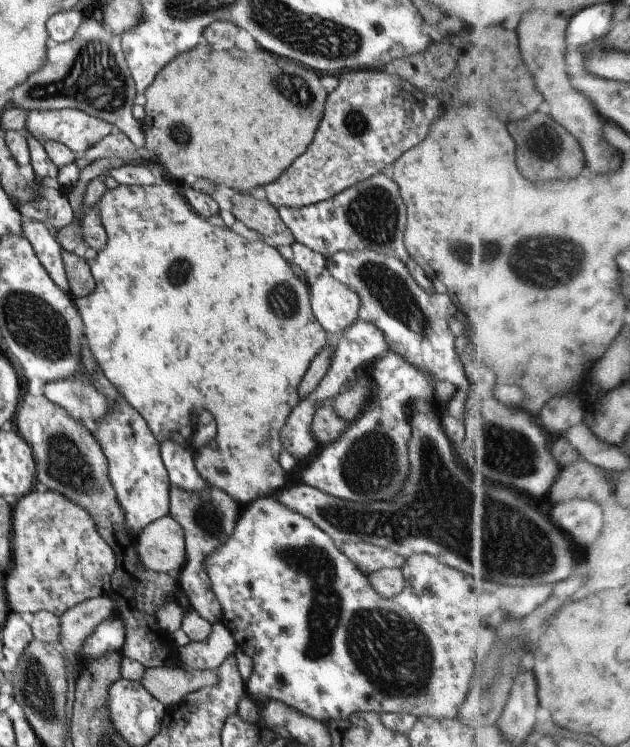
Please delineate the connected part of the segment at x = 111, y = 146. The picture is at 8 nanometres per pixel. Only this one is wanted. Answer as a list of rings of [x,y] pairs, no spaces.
[[[122,132],[110,133],[104,139],[97,142],[86,151],[84,159],[75,160],[78,167],[85,168],[87,162],[98,160],[99,158],[121,159],[126,163],[134,163],[138,160],[138,147]]]

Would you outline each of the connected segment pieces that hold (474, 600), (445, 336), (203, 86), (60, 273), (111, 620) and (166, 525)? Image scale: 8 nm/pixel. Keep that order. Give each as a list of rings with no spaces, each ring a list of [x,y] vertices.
[[[272,495],[257,498],[255,501],[252,501],[250,504],[242,508],[242,514],[240,515],[239,521],[236,523],[236,528],[234,528],[234,532],[226,541],[226,544],[221,545],[218,550],[215,550],[207,559],[205,559],[205,571],[210,577],[212,590],[214,591],[214,594],[217,596],[217,599],[221,604],[221,622],[230,629],[232,636],[235,638],[235,643],[237,646],[252,657],[253,671],[251,672],[249,679],[246,681],[246,692],[248,692],[248,696],[250,696],[254,702],[263,705],[265,705],[270,699],[281,700],[286,706],[302,711],[309,717],[319,720],[324,724],[327,724],[330,719],[346,718],[358,711],[374,711],[379,713],[412,713],[415,714],[417,718],[423,716],[431,716],[434,718],[456,717],[459,713],[460,707],[465,703],[465,700],[469,695],[469,691],[471,690],[470,682],[472,682],[473,675],[476,674],[476,670],[472,670],[472,664],[470,664],[470,662],[474,662],[474,664],[478,662],[486,664],[489,656],[493,654],[495,644],[498,638],[500,638],[500,628],[504,626],[504,624],[522,620],[522,618],[526,618],[526,616],[534,614],[538,608],[553,604],[552,590],[554,590],[554,585],[532,585],[527,587],[512,587],[510,585],[501,585],[495,581],[491,581],[489,578],[466,576],[466,573],[458,572],[458,569],[450,568],[449,565],[442,564],[442,561],[435,559],[434,555],[429,555],[428,553],[414,553],[406,559],[404,566],[402,566],[402,580],[404,582],[404,588],[400,591],[400,594],[397,594],[392,598],[380,596],[374,590],[374,588],[372,588],[369,578],[339,549],[339,546],[335,544],[332,538],[330,538],[329,534],[326,534],[321,528],[318,528],[318,525],[314,524],[313,520],[310,520],[310,518],[304,516],[302,513],[291,511],[290,508],[288,508],[285,504],[282,504],[278,499],[272,497]]]
[[[340,251],[327,259],[326,268],[336,280],[344,282],[358,294],[361,300],[359,320],[371,322],[380,328],[381,333],[384,333],[386,337],[387,343],[390,344],[391,351],[401,354],[421,371],[430,373],[433,376],[432,381],[435,383],[442,380],[452,382],[456,388],[456,400],[462,397],[463,399],[466,398],[469,394],[469,380],[455,349],[456,336],[450,330],[447,322],[450,317],[456,316],[459,312],[448,294],[427,293],[412,278],[407,265],[402,263],[399,258],[376,251]]]
[[[202,38],[192,50],[180,53],[176,59],[171,60],[156,75],[153,83],[146,88],[141,104],[147,115],[140,123],[145,134],[145,145],[150,150],[150,154],[161,166],[164,166],[170,172],[174,180],[176,180],[176,184],[181,185],[184,176],[190,172],[194,176],[202,176],[202,178],[214,180],[218,184],[228,184],[228,186],[238,188],[238,190],[246,193],[254,190],[256,186],[264,186],[264,184],[276,180],[309,147],[312,138],[314,138],[314,132],[318,128],[318,122],[322,118],[322,108],[324,108],[324,100],[326,98],[326,90],[320,84],[320,78],[312,70],[308,70],[308,68],[304,68],[304,66],[300,66],[300,64],[296,64],[292,60],[278,58],[278,56],[274,56],[270,52],[244,52],[237,46],[234,46],[234,50],[219,51]]]
[[[24,218],[23,236],[32,245],[38,260],[41,260],[52,280],[76,302],[77,299],[72,296],[71,286],[65,273],[65,264],[62,258],[64,248],[59,246],[44,223]]]
[[[110,616],[108,619],[104,619],[85,640],[81,654],[89,659],[97,659],[108,651],[120,653],[124,639],[123,622],[117,617]]]
[[[170,514],[145,526],[137,540],[141,567],[177,575],[185,565],[185,532]]]

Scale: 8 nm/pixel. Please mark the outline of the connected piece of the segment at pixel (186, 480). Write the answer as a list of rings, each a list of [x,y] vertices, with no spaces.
[[[170,439],[162,441],[160,450],[171,485],[180,487],[181,491],[203,491],[212,486],[198,474],[192,453],[180,443]]]

